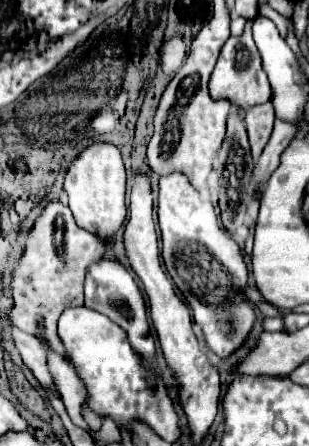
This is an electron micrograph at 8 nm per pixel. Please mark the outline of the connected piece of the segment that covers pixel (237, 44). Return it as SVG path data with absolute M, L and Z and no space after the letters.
M247 20L247 26L243 30L241 36L229 36L227 42L223 44L221 52L219 52L219 60L215 64L215 70L211 72L209 78L209 90L213 98L229 98L233 104L237 104L245 114L245 110L253 104L261 104L265 100L269 100L271 96L271 86L267 80L267 74L261 68L261 58L257 52L257 46L251 38L251 24L253 20Z

